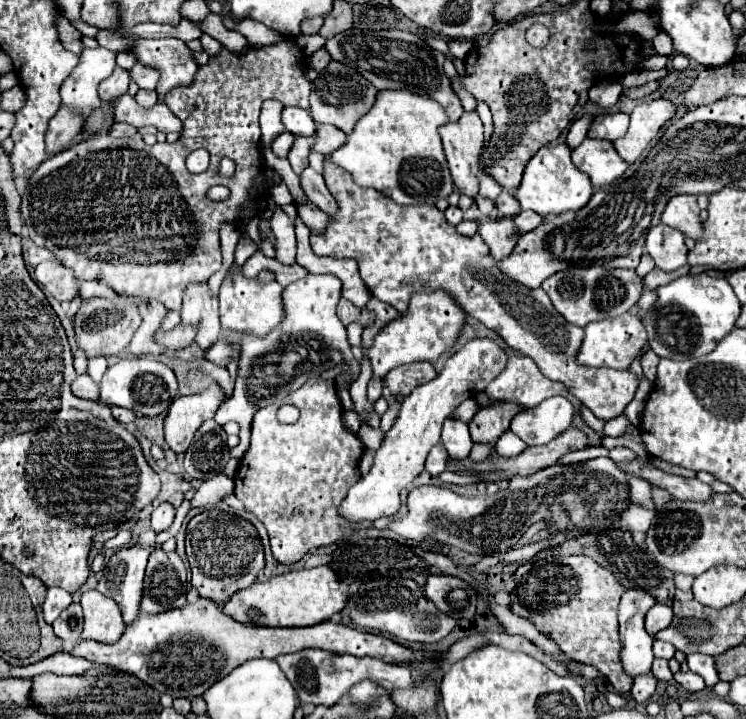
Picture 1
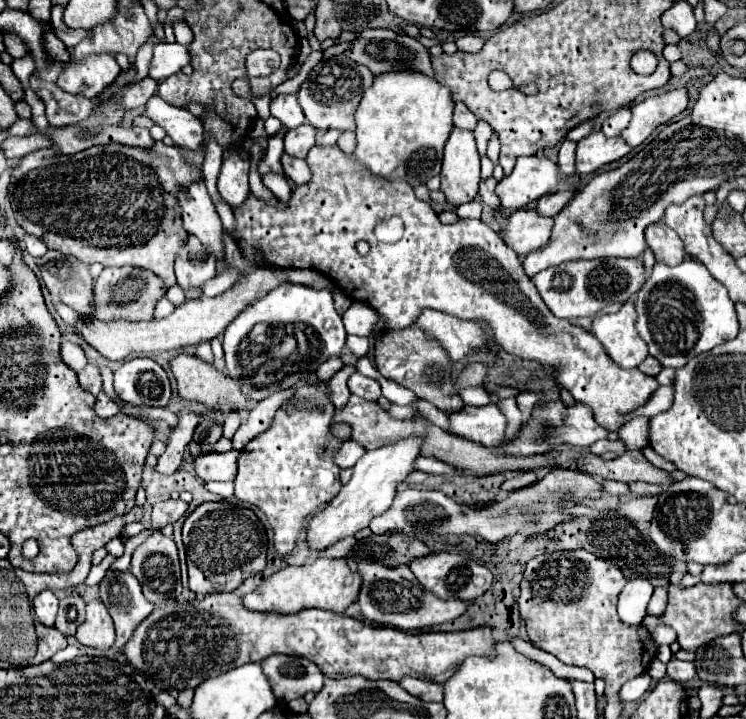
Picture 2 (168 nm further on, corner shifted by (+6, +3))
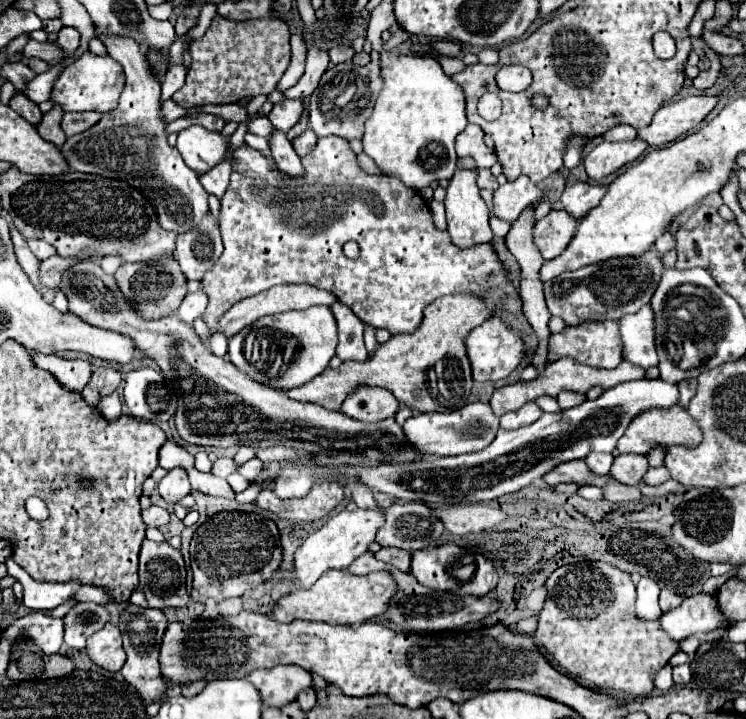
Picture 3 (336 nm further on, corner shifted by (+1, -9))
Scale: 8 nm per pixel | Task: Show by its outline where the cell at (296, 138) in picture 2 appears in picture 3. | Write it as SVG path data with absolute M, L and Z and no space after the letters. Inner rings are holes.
M307 128L307 132L299 134L299 136L293 140L293 148L295 148L295 152L297 152L301 158L307 156L307 154L313 150L313 144L317 144L317 136L315 136L315 132L313 132L311 128Z

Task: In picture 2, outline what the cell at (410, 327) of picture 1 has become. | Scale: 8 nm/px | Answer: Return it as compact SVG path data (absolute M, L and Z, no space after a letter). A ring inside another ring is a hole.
M422 310L420 316L414 320L416 328L420 328L428 338L440 342L440 346L446 350L450 360L460 360L470 350L488 346L488 338L484 336L480 324L474 320L462 320L446 312L438 310Z

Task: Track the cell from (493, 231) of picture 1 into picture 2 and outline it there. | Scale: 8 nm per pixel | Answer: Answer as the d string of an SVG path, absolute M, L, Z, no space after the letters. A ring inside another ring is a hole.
M520 210L512 212L504 228L500 228L502 242L512 248L516 254L528 254L548 242L552 230L552 218L536 216L532 210Z

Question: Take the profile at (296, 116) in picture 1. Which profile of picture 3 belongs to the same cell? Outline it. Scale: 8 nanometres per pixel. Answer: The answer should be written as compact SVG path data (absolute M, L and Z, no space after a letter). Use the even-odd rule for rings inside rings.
M283 100L281 104L273 106L267 118L277 130L289 132L289 128L293 128L301 118L301 112L303 112L303 100Z

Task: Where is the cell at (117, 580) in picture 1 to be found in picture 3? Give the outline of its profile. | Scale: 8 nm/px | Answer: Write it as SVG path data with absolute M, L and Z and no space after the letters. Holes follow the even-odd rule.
M131 602L123 606L125 610L119 618L119 628L123 634L123 648L127 652L127 662L121 668L121 674L137 690L143 702L165 702L167 682L159 670L159 648L167 628L167 618L163 612L155 608L139 608L139 606L133 606Z

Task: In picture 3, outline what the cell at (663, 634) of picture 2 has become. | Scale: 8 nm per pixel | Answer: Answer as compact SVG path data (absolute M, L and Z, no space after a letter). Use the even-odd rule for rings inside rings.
M695 594L685 598L677 608L665 612L659 622L677 642L695 632L713 632L713 628L723 628L723 624L729 628L729 622L721 618L715 594Z

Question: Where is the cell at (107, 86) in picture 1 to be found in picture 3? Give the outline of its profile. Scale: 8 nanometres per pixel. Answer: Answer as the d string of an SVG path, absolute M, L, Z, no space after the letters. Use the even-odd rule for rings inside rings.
M87 50L73 64L63 68L61 76L53 84L51 98L55 104L63 108L63 112L85 112L85 110L109 112L117 108L123 86L125 86L125 74L123 74L121 64L107 54L97 56Z

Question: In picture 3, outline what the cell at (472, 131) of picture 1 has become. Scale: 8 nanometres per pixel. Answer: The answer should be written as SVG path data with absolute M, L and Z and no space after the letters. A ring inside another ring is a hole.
M459 168L455 176L451 178L447 186L447 198L445 198L445 208L447 208L447 232L451 236L451 242L457 244L457 248L471 248L477 244L485 244L493 240L493 232L489 228L489 208L479 196L479 188L475 184L475 170L463 170Z

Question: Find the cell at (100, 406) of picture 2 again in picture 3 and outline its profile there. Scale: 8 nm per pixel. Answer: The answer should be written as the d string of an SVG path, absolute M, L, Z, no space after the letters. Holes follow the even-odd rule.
M113 392L109 396L105 396L101 402L99 402L99 412L107 418L107 420L115 420L119 414L121 414L121 400L119 400L119 394Z

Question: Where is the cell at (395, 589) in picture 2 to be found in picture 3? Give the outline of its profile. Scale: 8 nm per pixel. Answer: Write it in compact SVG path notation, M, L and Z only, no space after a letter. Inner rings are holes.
M371 552L361 554L357 560L353 560L349 566L349 572L355 575L365 575L376 570L389 570L393 578L397 580L397 594L393 596L393 604L389 604L387 614L389 614L389 626L395 630L405 630L405 632L439 632L439 630L451 630L469 622L479 622L487 618L489 614L499 610L499 600L491 592L487 596L457 596L453 592L441 592L441 590L431 590L421 586L411 574L407 572L397 572L393 566L375 560Z

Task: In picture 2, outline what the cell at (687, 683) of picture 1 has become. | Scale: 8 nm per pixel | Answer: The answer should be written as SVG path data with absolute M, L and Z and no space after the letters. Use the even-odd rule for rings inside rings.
M670 660L668 662L668 678L674 682L680 682L680 684L686 684L686 682L696 678L696 668L692 662Z

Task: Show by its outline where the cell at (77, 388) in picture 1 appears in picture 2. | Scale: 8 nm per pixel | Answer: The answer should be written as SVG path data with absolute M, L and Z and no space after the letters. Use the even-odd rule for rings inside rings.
M88 364L86 368L82 368L82 370L78 372L78 380L80 380L80 386L82 386L86 392L94 394L94 396L98 396L98 392L102 390L100 372L98 372L98 368L92 366L92 364Z

